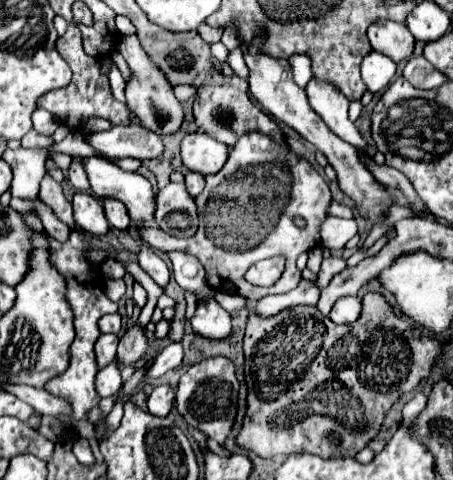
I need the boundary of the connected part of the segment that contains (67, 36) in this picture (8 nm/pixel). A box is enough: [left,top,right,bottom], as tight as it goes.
[37,24,129,130]

